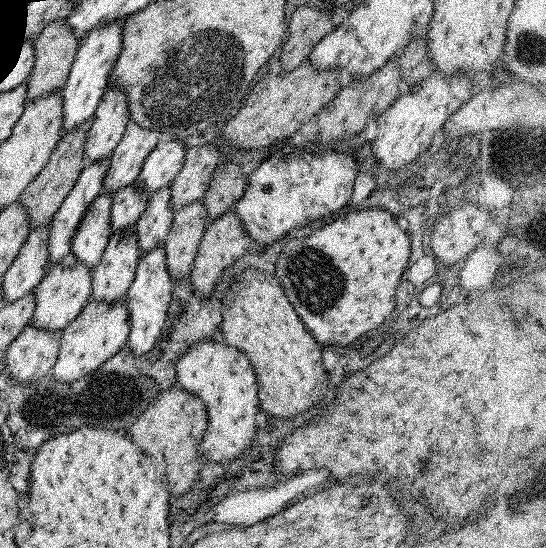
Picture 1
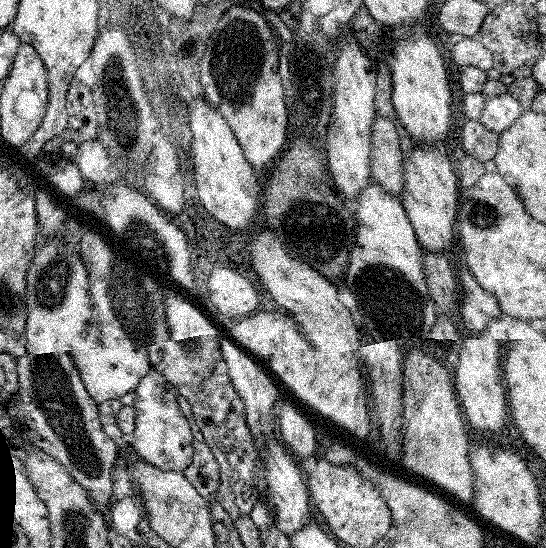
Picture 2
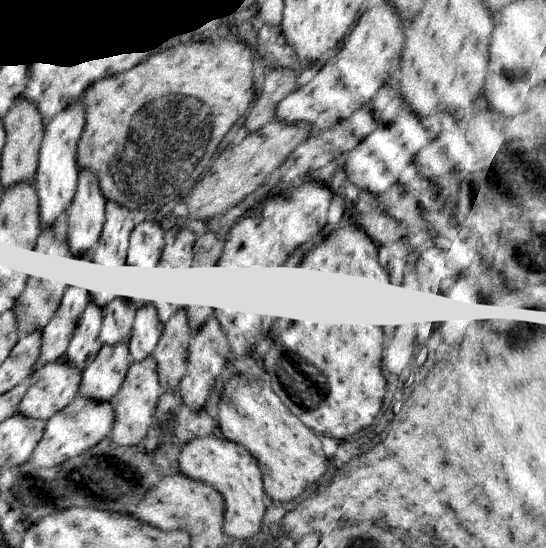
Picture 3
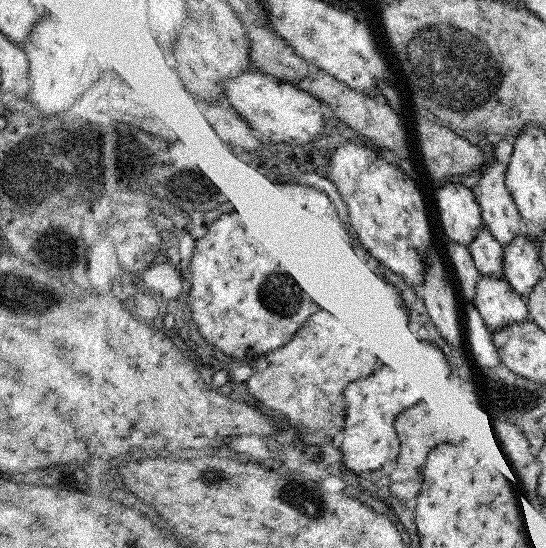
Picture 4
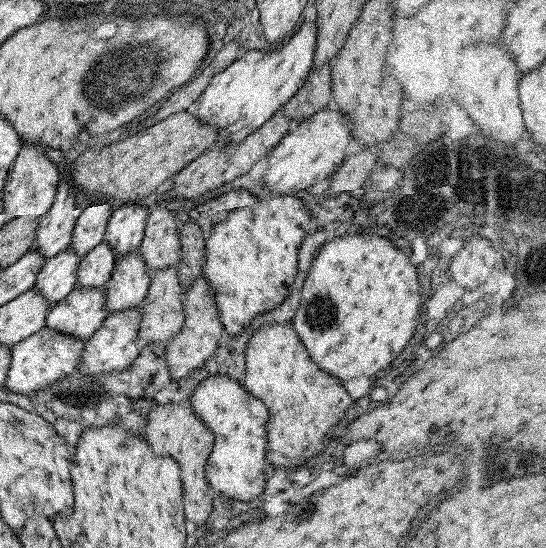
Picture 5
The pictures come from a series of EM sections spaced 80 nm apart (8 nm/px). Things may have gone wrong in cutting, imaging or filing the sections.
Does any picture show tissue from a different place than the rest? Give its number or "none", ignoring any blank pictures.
2

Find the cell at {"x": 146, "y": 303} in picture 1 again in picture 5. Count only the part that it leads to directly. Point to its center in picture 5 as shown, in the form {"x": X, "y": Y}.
{"x": 107, "y": 353}

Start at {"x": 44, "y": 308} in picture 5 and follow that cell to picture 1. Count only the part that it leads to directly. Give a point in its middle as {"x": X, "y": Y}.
{"x": 65, "y": 289}

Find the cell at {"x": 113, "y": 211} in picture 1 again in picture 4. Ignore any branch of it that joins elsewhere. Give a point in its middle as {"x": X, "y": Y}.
{"x": 487, "y": 254}

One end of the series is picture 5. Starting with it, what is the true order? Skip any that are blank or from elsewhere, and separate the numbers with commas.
5, 4, 3, 1

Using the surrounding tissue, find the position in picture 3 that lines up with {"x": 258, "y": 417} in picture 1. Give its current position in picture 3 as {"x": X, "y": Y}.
{"x": 263, "y": 493}

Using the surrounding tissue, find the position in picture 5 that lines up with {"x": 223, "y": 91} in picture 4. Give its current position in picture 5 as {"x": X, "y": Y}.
{"x": 363, "y": 123}

